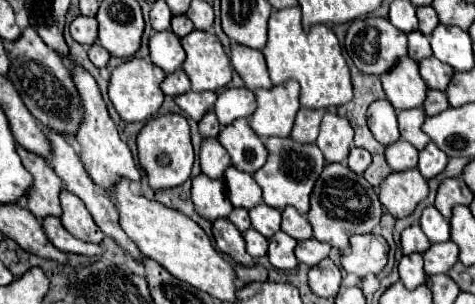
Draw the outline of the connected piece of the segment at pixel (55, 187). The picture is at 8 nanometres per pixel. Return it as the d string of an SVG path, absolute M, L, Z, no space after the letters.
M19 147L19 157L23 161L23 167L33 175L35 189L31 189L29 201L29 211L35 213L35 217L45 219L45 217L61 217L63 209L59 203L59 193L63 189L63 181L59 181L57 173L43 161L43 157L29 155L23 147Z

